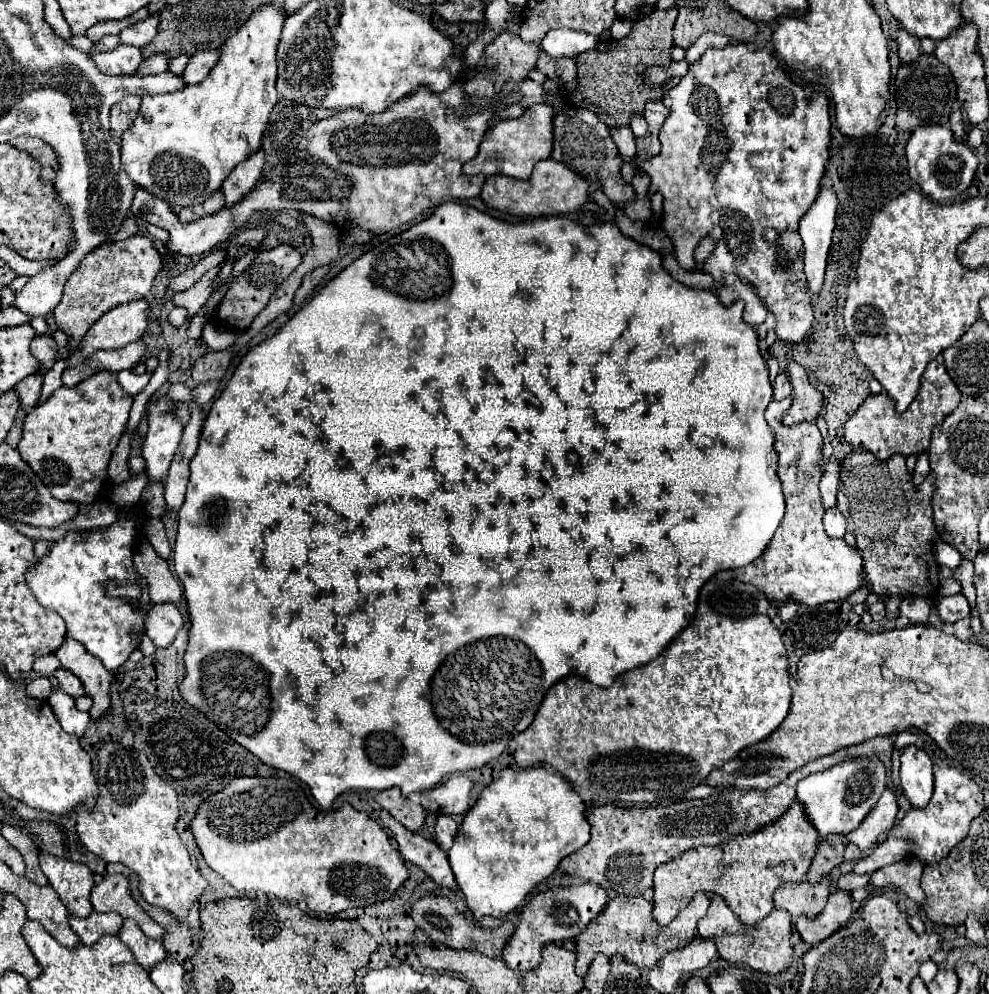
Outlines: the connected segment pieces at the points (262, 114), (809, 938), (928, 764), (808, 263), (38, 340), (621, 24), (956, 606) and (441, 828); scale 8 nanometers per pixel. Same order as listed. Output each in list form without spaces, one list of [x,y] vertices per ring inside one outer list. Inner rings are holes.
[[[266,4],[262,6],[262,10],[256,10],[250,20],[232,36],[226,40],[226,44],[222,46],[222,54],[220,54],[220,60],[218,64],[210,70],[210,74],[200,82],[200,84],[194,84],[194,86],[186,86],[178,92],[172,92],[172,94],[160,94],[156,96],[145,95],[142,97],[140,114],[138,118],[134,120],[132,128],[128,128],[124,134],[122,134],[122,168],[126,170],[126,174],[132,178],[134,184],[138,186],[144,186],[146,190],[150,190],[154,196],[166,200],[170,206],[196,206],[196,204],[202,204],[210,194],[214,194],[222,182],[226,180],[226,176],[240,164],[244,162],[246,158],[250,158],[254,152],[260,150],[262,146],[262,136],[264,136],[264,130],[270,122],[270,112],[274,108],[274,104],[278,102],[278,92],[276,92],[276,46],[280,42],[280,34],[282,34],[282,26],[284,26],[284,12],[278,10],[278,4]]]
[[[838,890],[838,892],[830,894],[828,904],[826,904],[826,908],[820,916],[816,916],[814,920],[808,920],[806,916],[800,916],[794,924],[794,928],[798,930],[798,934],[802,936],[802,940],[806,944],[818,946],[822,940],[826,940],[828,936],[838,932],[840,926],[848,924],[852,914],[854,914],[852,896],[848,892]]]
[[[908,746],[902,750],[902,766],[900,766],[900,786],[904,796],[908,798],[912,808],[924,808],[932,798],[934,776],[932,776],[932,760],[930,756],[916,748]]]
[[[822,188],[812,208],[800,220],[800,236],[804,240],[804,272],[808,278],[810,294],[816,298],[824,284],[826,258],[832,244],[834,216],[836,216],[836,194]]]
[[[50,334],[44,336],[36,336],[30,344],[30,352],[42,362],[40,372],[48,372],[52,368],[52,364],[56,362],[56,342]]]
[[[616,20],[616,22],[610,26],[610,34],[612,34],[612,38],[616,38],[616,40],[626,38],[626,36],[630,34],[630,30],[632,30],[632,22],[626,22],[626,20]]]
[[[956,594],[948,598],[940,596],[938,600],[934,600],[934,608],[938,610],[942,622],[946,624],[954,624],[960,618],[970,618],[970,604],[964,598],[964,594]]]
[[[438,816],[438,822],[436,822],[436,842],[440,844],[440,848],[444,852],[452,848],[456,832],[458,832],[458,824],[456,824],[456,820],[452,816]]]

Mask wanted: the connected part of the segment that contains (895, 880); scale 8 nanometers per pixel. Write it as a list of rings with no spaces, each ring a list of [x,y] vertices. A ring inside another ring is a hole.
[[[906,858],[902,862],[896,862],[892,866],[886,866],[886,868],[880,868],[878,872],[874,872],[872,880],[870,880],[870,886],[876,886],[876,888],[896,886],[908,898],[922,904],[922,900],[924,900],[924,892],[920,888],[922,870],[924,870],[924,864],[920,860]]]

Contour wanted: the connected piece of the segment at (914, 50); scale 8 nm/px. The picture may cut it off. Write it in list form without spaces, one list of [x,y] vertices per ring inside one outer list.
[[[898,30],[898,56],[902,64],[910,64],[920,56],[920,40],[906,30]]]

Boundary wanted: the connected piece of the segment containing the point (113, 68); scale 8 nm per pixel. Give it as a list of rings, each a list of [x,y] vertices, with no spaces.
[[[120,44],[118,48],[104,52],[104,54],[92,54],[92,62],[98,66],[102,74],[114,74],[114,76],[126,76],[135,74],[142,62],[142,54],[136,46]]]

